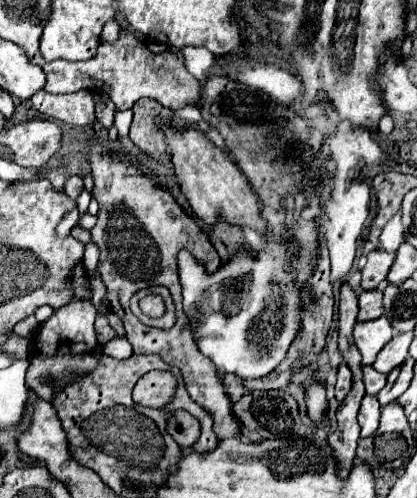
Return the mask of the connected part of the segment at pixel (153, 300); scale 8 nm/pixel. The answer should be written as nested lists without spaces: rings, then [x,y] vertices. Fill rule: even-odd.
[[[146,295],[140,300],[139,306],[148,317],[162,317],[166,313],[164,299],[160,295]]]

